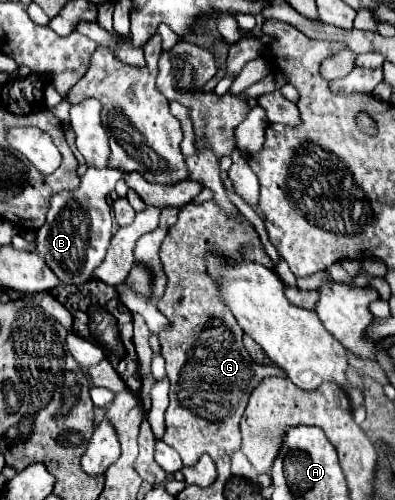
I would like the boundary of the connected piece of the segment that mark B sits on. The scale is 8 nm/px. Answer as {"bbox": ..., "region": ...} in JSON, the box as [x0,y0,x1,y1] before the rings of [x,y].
{"bbox":[37,168,125,284],"region":[[[89,168],[75,192],[59,192],[51,198],[47,222],[37,230],[37,254],[63,284],[83,284],[103,262],[111,240],[111,208],[107,198],[125,172],[115,168]]]}

